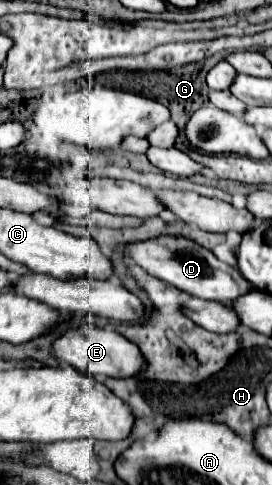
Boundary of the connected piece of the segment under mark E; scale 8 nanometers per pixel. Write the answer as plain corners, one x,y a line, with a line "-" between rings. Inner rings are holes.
80,326
74,330
68,330
62,338
58,338
52,346
54,356
60,362
68,362
76,370
94,376
96,380
106,378
130,378
142,370
142,352
138,346
134,346
130,340
126,340
116,330
104,330
94,326

